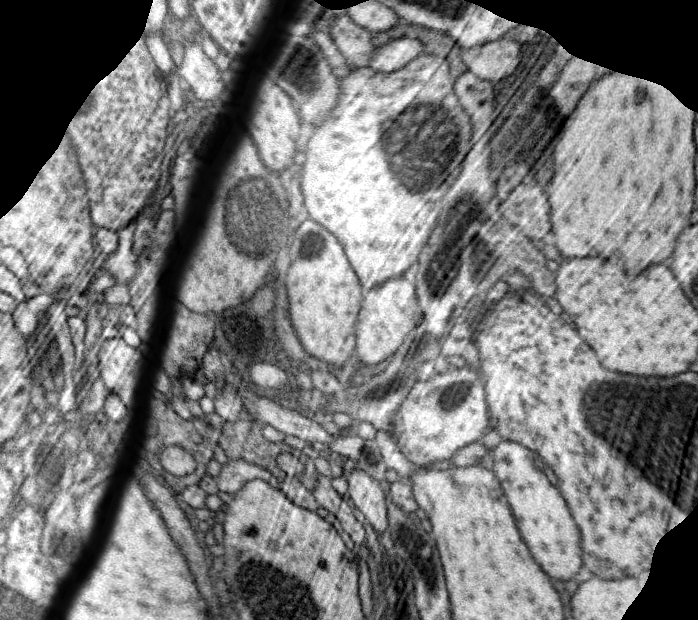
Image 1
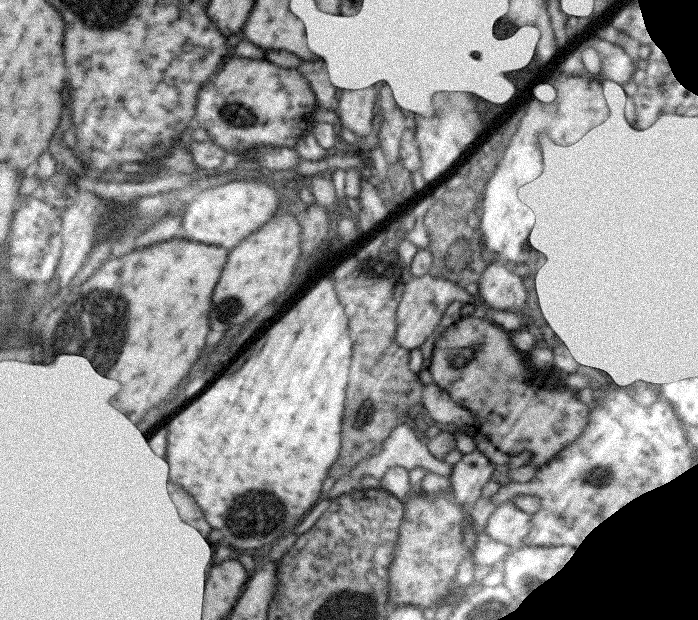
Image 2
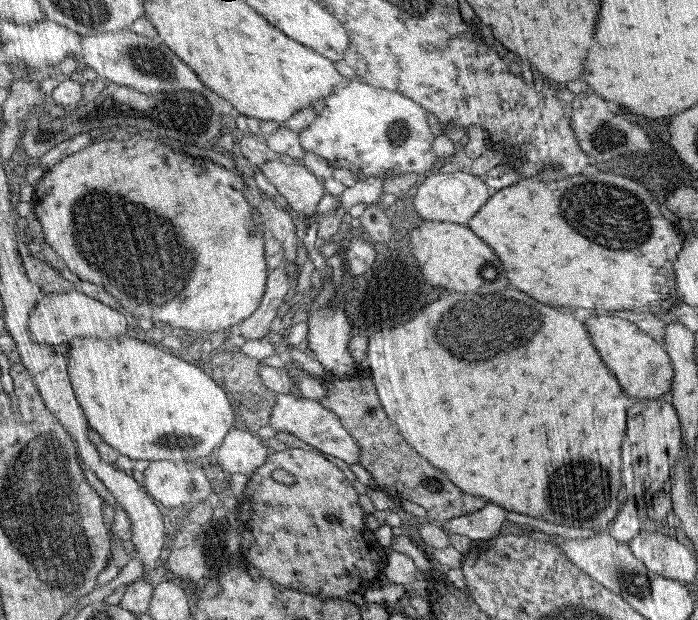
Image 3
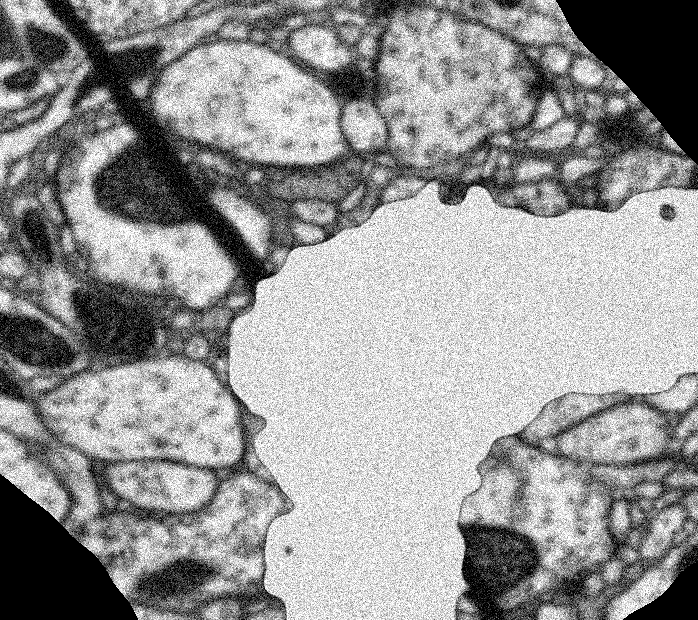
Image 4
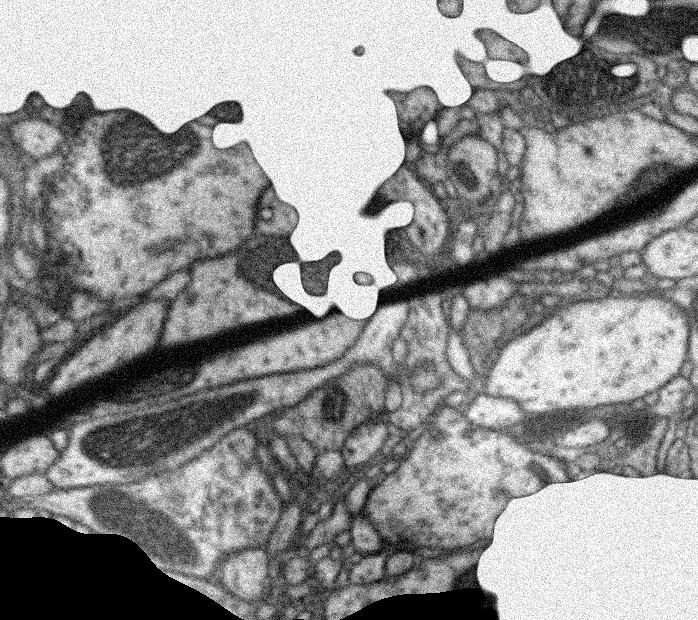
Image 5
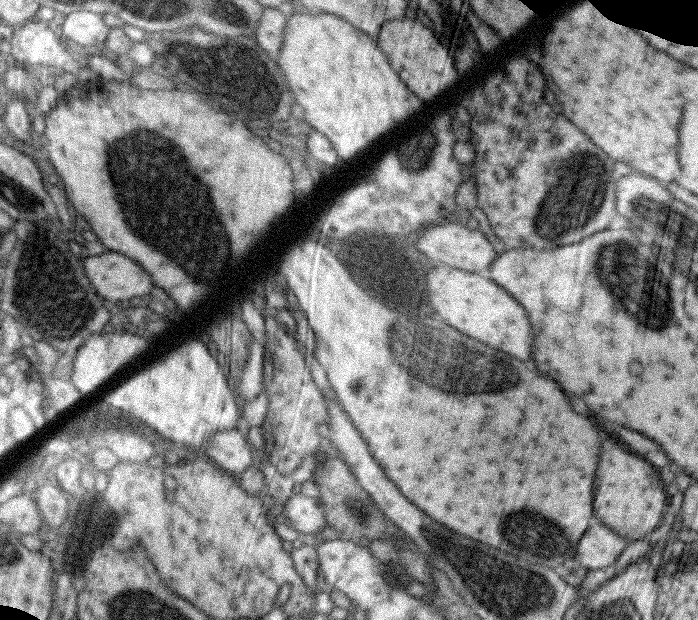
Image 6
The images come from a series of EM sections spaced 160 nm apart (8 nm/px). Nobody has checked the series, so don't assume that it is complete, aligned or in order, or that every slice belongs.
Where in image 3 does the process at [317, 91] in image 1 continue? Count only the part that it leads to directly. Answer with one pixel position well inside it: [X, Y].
[680, 341]

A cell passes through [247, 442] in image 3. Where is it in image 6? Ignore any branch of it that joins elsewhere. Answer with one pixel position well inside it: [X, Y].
[228, 449]

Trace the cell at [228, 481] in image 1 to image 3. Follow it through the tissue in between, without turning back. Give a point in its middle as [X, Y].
[256, 325]

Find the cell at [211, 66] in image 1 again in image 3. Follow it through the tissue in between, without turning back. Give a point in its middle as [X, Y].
[660, 555]

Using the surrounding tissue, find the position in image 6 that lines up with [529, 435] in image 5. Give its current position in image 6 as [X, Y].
[169, 451]

